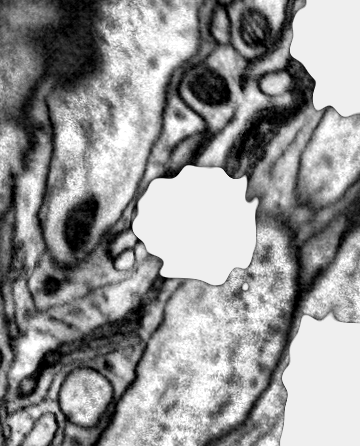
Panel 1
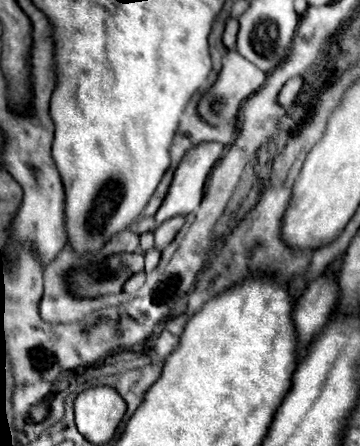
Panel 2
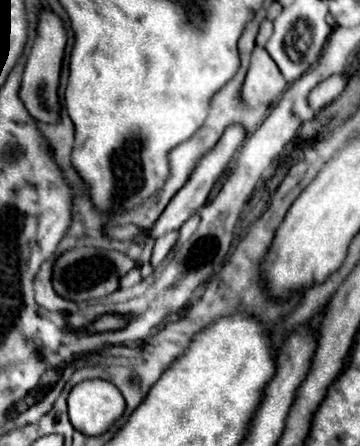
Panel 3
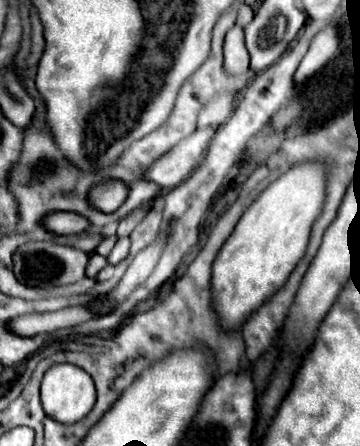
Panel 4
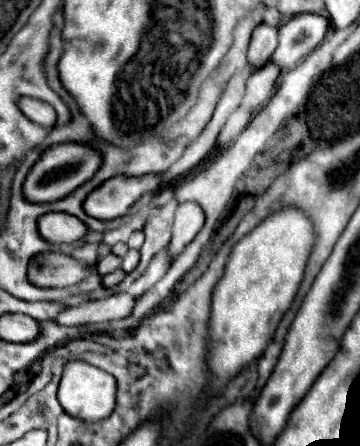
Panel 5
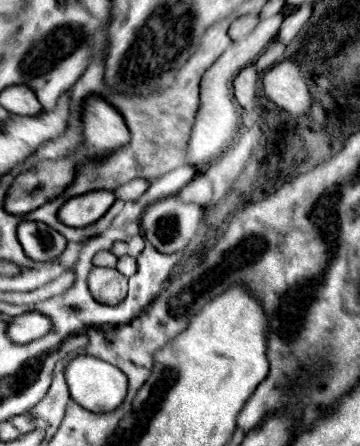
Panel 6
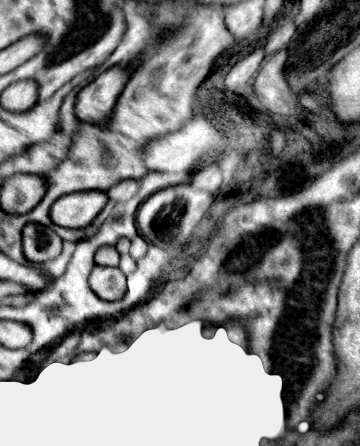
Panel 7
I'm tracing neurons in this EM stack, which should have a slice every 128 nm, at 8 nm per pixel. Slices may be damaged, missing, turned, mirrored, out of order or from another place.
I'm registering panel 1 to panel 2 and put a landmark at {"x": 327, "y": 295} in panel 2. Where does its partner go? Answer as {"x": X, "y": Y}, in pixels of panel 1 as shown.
{"x": 314, "y": 282}

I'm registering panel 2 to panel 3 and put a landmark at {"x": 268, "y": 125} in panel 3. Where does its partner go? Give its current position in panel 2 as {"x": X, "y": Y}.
{"x": 255, "y": 117}

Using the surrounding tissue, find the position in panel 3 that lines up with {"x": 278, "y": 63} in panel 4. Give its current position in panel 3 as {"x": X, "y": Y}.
{"x": 312, "y": 75}

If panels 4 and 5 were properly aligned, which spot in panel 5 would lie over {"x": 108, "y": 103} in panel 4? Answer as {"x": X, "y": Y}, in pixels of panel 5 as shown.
{"x": 126, "y": 105}

